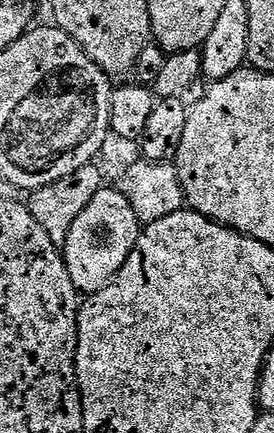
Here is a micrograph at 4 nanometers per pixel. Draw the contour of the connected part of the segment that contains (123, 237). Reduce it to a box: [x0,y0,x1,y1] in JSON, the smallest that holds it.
[63,186,142,296]

